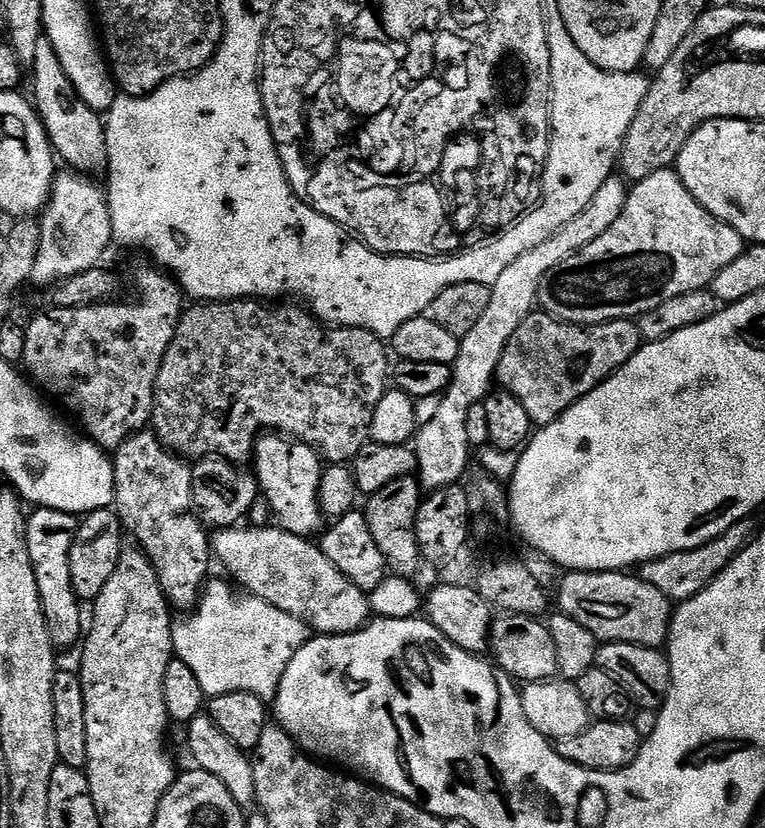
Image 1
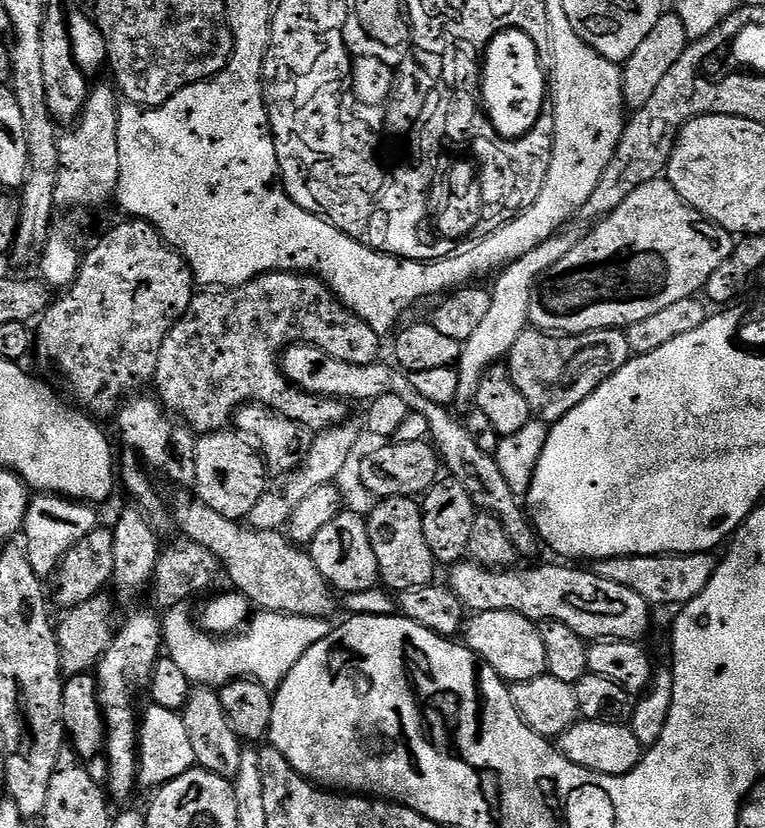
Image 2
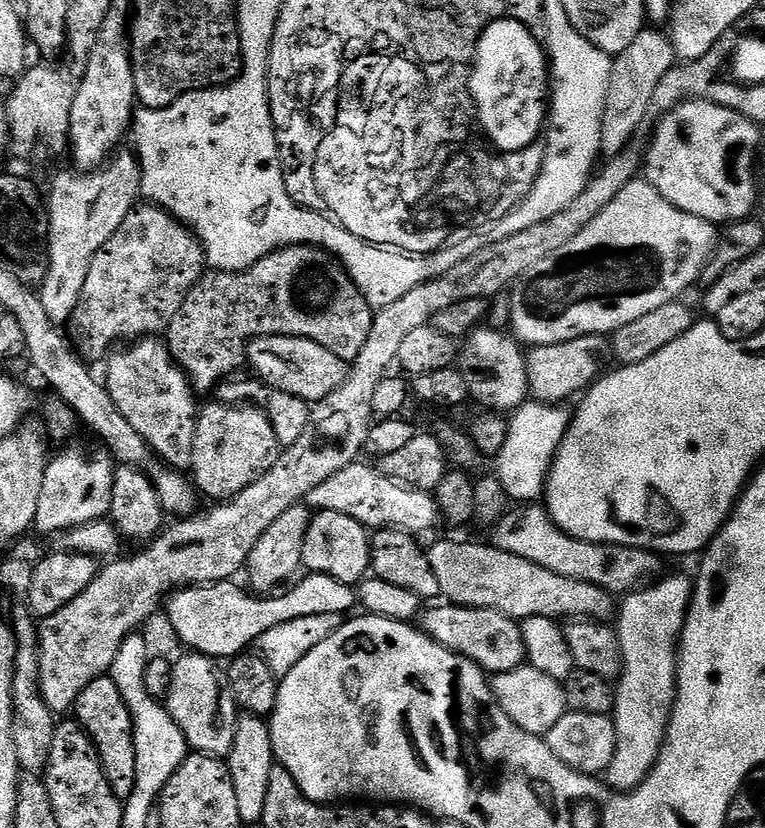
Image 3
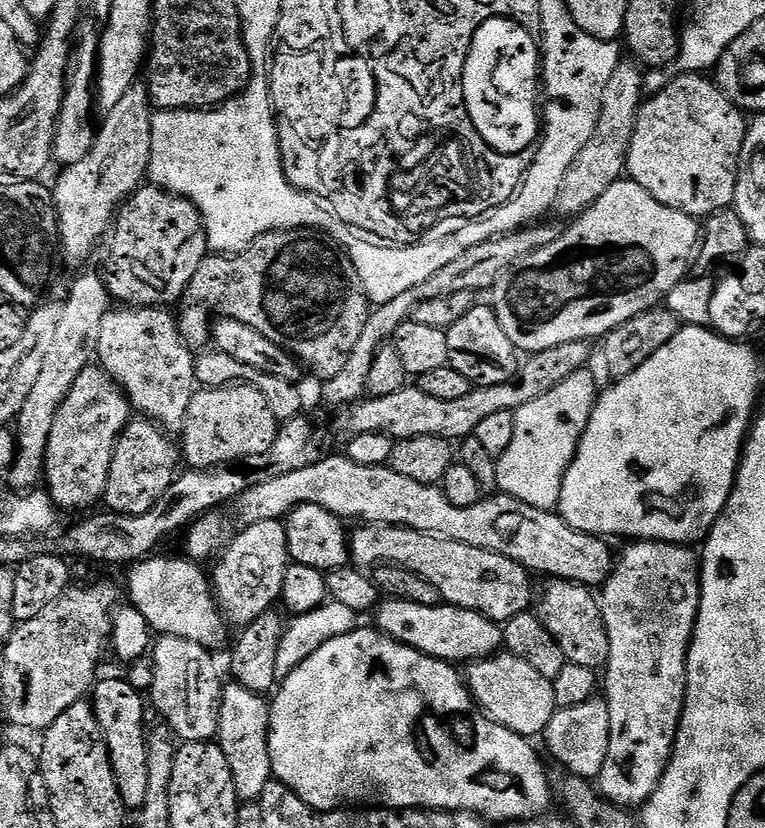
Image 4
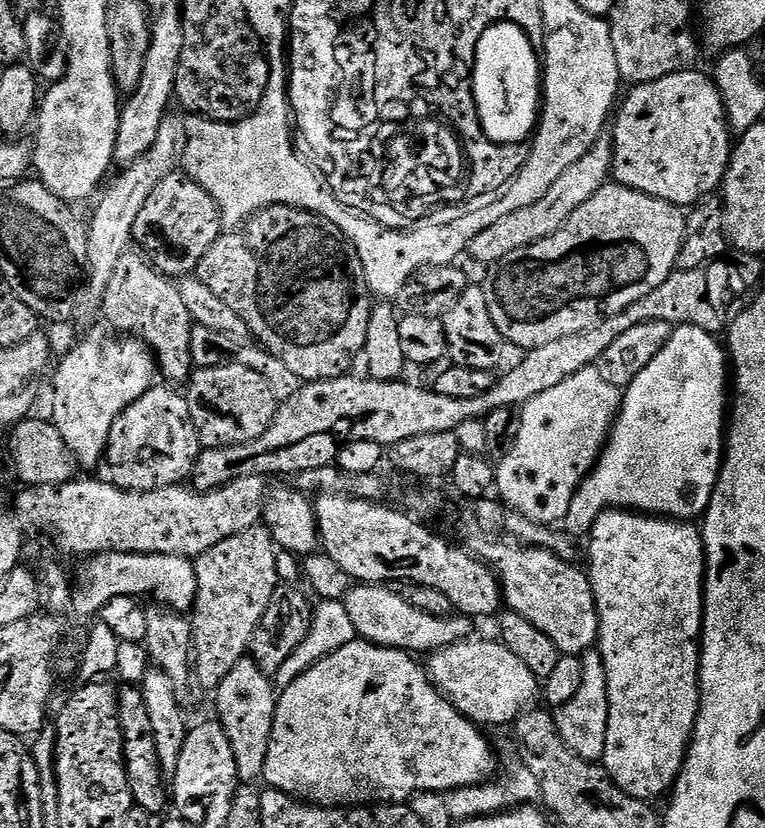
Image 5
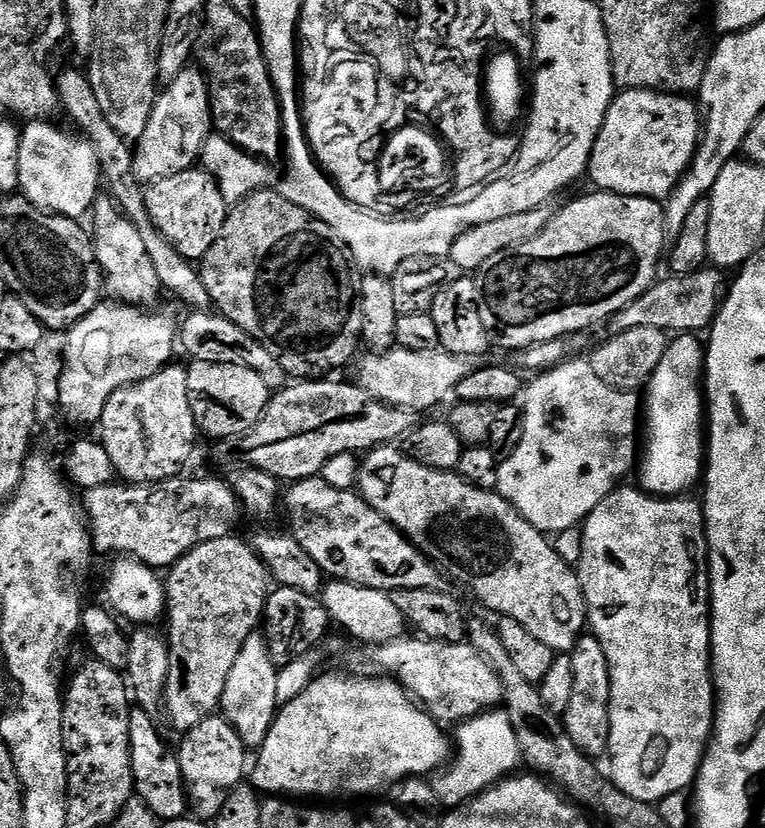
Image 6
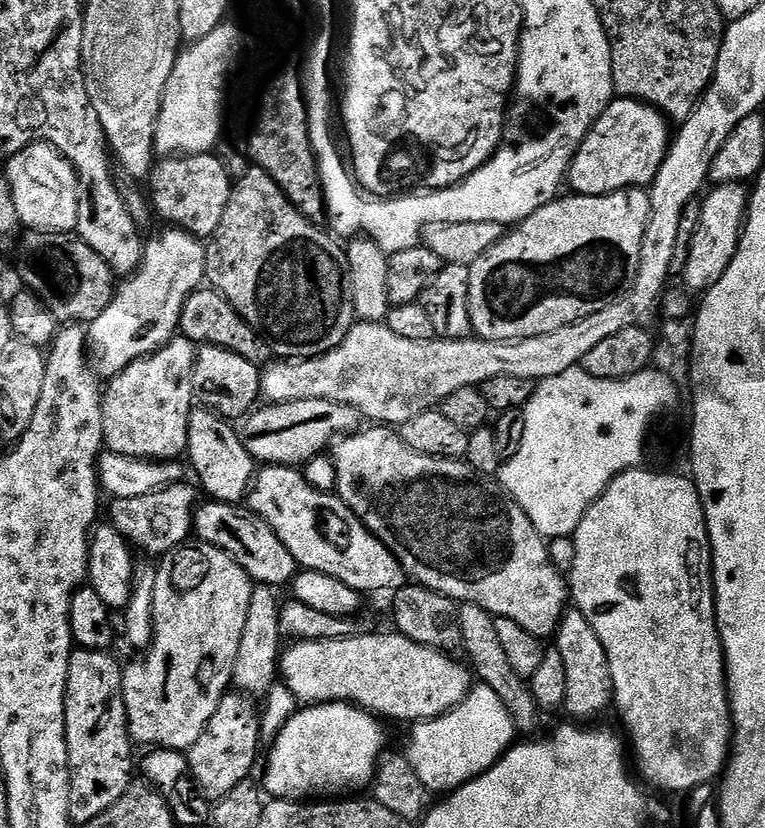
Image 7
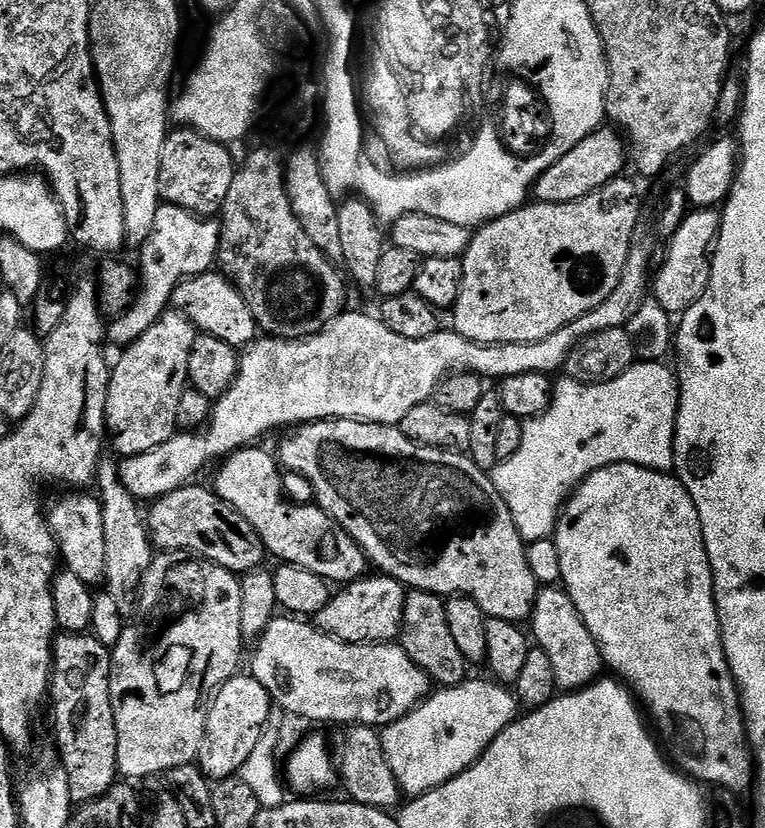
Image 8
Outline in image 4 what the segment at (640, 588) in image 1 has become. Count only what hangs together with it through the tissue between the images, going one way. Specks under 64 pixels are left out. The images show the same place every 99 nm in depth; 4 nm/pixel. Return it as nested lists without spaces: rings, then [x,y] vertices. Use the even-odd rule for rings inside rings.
[[[364,524],[357,528],[360,529],[357,532],[353,531],[350,536],[350,560],[355,567],[361,570],[375,570],[381,566],[405,568],[407,572],[413,572],[426,582],[430,582],[430,586],[434,586],[438,590],[443,603],[474,610],[497,622],[514,618],[533,607],[533,573],[502,554],[490,550],[478,550],[478,546],[466,546],[462,542],[454,542],[441,536],[431,536],[418,530],[399,528],[393,524]]]

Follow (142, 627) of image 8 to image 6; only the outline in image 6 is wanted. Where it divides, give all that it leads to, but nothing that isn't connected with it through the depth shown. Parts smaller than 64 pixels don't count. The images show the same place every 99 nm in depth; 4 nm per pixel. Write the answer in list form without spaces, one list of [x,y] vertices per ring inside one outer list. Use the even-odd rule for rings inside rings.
[[[236,534],[194,546],[167,569],[166,639],[170,672],[164,708],[177,733],[189,732],[219,709],[226,678],[238,658],[238,650],[242,650],[242,642],[261,627],[269,591],[267,566],[251,543],[239,540]]]

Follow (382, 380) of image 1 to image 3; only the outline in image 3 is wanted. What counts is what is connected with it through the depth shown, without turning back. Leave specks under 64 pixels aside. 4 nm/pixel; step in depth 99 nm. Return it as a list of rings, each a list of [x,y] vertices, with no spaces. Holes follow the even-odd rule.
[[[295,244],[289,248],[280,248],[276,252],[271,252],[266,258],[262,258],[254,266],[250,266],[244,272],[218,272],[215,270],[205,271],[200,280],[192,289],[190,294],[186,294],[186,302],[182,302],[182,310],[178,310],[178,314],[174,314],[174,322],[170,322],[166,333],[166,343],[168,352],[172,355],[172,360],[178,367],[188,376],[193,389],[197,393],[211,393],[221,382],[227,381],[231,372],[236,372],[241,367],[245,367],[248,358],[248,343],[256,336],[297,336],[298,338],[310,338],[314,342],[318,342],[318,346],[326,346],[326,350],[330,350],[334,354],[338,354],[338,358],[342,358],[346,362],[351,362],[358,358],[358,354],[362,354],[362,346],[366,346],[366,338],[370,338],[370,326],[372,325],[372,317],[374,309],[366,302],[366,298],[358,290],[355,282],[348,277],[348,271],[340,265],[336,257],[330,255],[322,248],[313,248],[310,244]]]

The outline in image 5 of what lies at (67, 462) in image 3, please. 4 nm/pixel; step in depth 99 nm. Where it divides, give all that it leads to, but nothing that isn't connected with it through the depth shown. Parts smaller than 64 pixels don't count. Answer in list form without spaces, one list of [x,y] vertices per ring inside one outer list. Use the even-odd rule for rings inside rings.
[[[92,332],[81,344],[74,345],[61,358],[52,384],[50,423],[67,446],[68,455],[84,468],[92,468],[105,459],[114,422],[118,422],[126,406],[153,387],[152,374],[158,370],[152,353],[143,344],[132,338],[116,339],[104,332]]]

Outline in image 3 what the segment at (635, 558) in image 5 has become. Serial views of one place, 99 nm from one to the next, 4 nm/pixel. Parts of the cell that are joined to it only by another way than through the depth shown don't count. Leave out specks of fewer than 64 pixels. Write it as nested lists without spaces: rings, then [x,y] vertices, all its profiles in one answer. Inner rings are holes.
[[[668,574],[649,588],[629,592],[619,605],[614,627],[622,646],[624,670],[615,685],[616,753],[606,773],[609,788],[637,788],[650,774],[662,750],[672,717],[672,703],[676,701],[678,645],[684,633],[693,591],[691,579]]]

